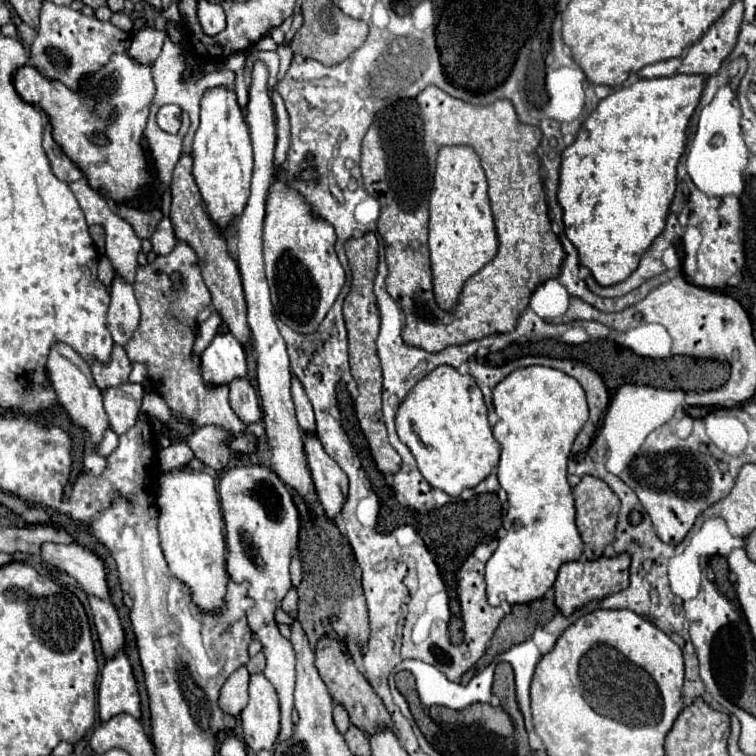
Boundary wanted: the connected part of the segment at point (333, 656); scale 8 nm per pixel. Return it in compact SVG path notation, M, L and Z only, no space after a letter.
M331 637L319 639L319 643L315 647L315 667L319 669L319 675L325 681L333 701L345 707L353 725L363 729L367 735L375 733L379 727L391 729L391 715L387 713L387 709L383 709L383 701L379 701L377 693L371 689L367 679L355 667L355 661L351 659L351 655L347 651L345 641L337 641Z

